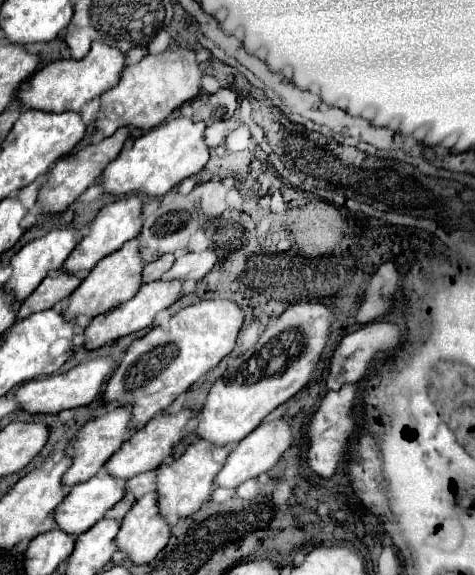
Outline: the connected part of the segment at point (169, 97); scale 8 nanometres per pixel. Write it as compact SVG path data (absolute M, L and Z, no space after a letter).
M177 48L177 50L167 50L161 56L147 54L139 64L123 68L119 84L101 94L101 106L97 112L95 130L103 132L103 136L111 136L121 126L133 126L141 130L159 126L175 108L199 96L201 92L199 80L203 72L199 64L195 68L189 68L193 60L195 60L193 50Z

